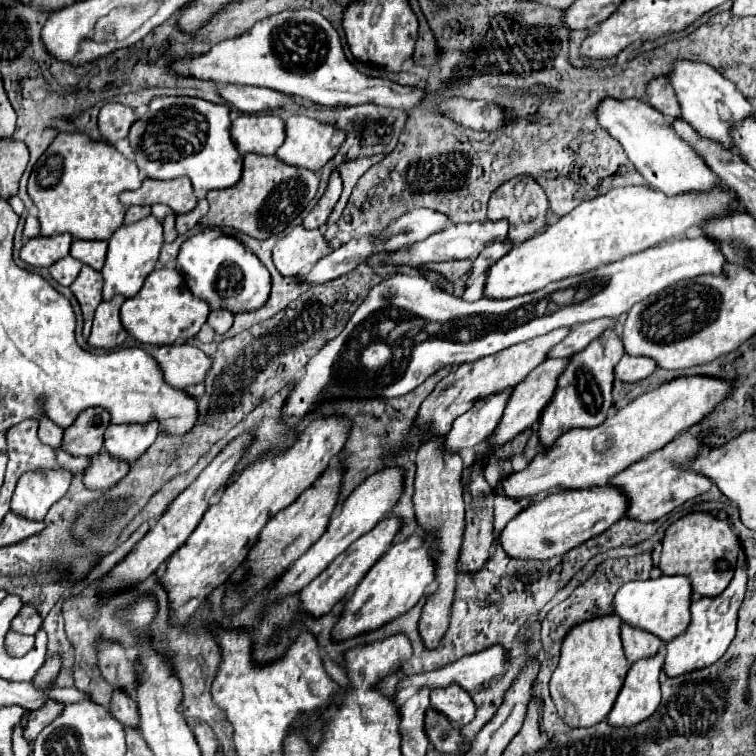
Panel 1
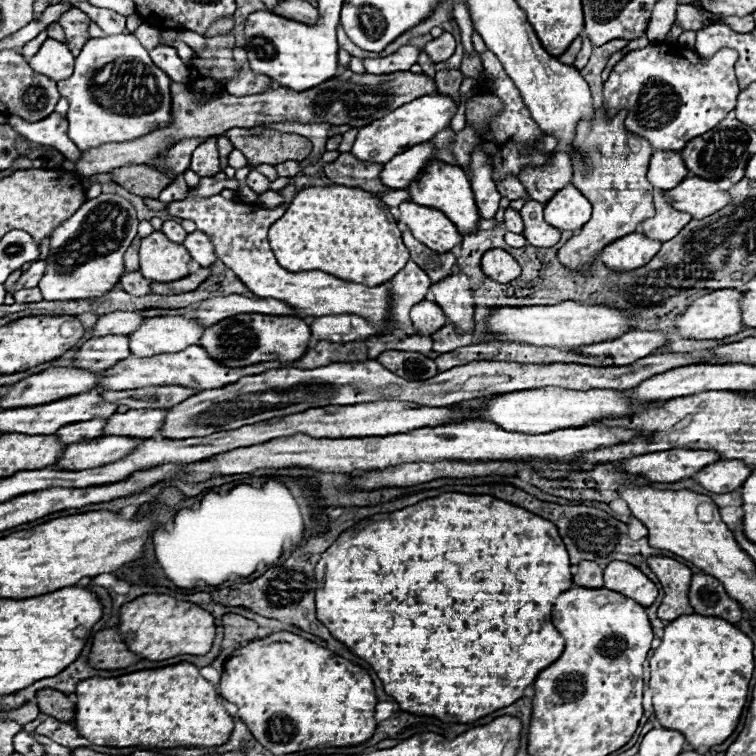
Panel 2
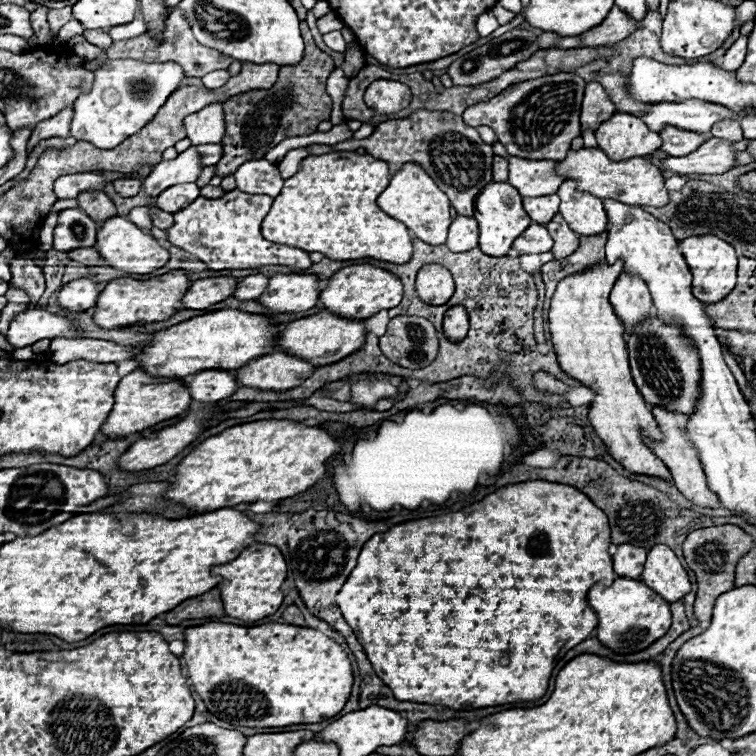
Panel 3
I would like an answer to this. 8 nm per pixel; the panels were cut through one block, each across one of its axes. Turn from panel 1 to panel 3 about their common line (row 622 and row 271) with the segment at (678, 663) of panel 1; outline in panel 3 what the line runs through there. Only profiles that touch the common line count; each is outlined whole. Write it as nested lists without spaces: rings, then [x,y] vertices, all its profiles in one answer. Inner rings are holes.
[[[692,236],[680,242],[680,252],[692,272],[692,292],[702,304],[716,304],[726,298],[736,284],[736,252],[730,244],[716,236]]]

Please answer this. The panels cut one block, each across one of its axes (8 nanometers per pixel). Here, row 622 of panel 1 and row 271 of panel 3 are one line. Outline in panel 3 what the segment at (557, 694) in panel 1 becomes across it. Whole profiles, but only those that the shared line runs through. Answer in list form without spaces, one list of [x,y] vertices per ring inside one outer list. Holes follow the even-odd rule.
[[[602,260],[578,274],[560,280],[548,310],[550,340],[560,370],[594,392],[588,410],[588,422],[594,428],[594,434],[604,442],[612,458],[632,474],[658,476],[666,482],[672,482],[666,464],[656,458],[656,454],[652,454],[642,438],[644,434],[646,438],[662,440],[662,432],[658,430],[650,408],[634,386],[624,342],[624,324],[616,316],[608,300],[608,294],[622,268],[622,260],[616,260],[614,264]]]

